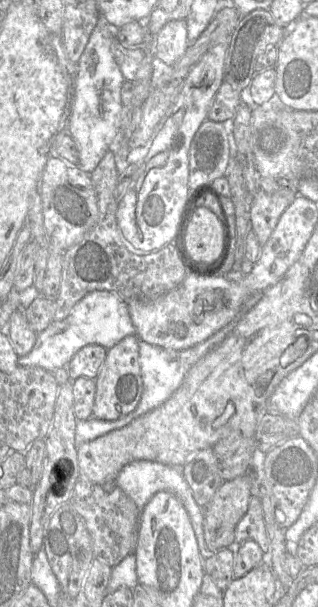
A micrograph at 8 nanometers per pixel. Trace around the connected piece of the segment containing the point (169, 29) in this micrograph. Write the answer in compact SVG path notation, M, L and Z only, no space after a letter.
M186 19L166 23L154 37L154 58L158 65L175 65L189 47Z

